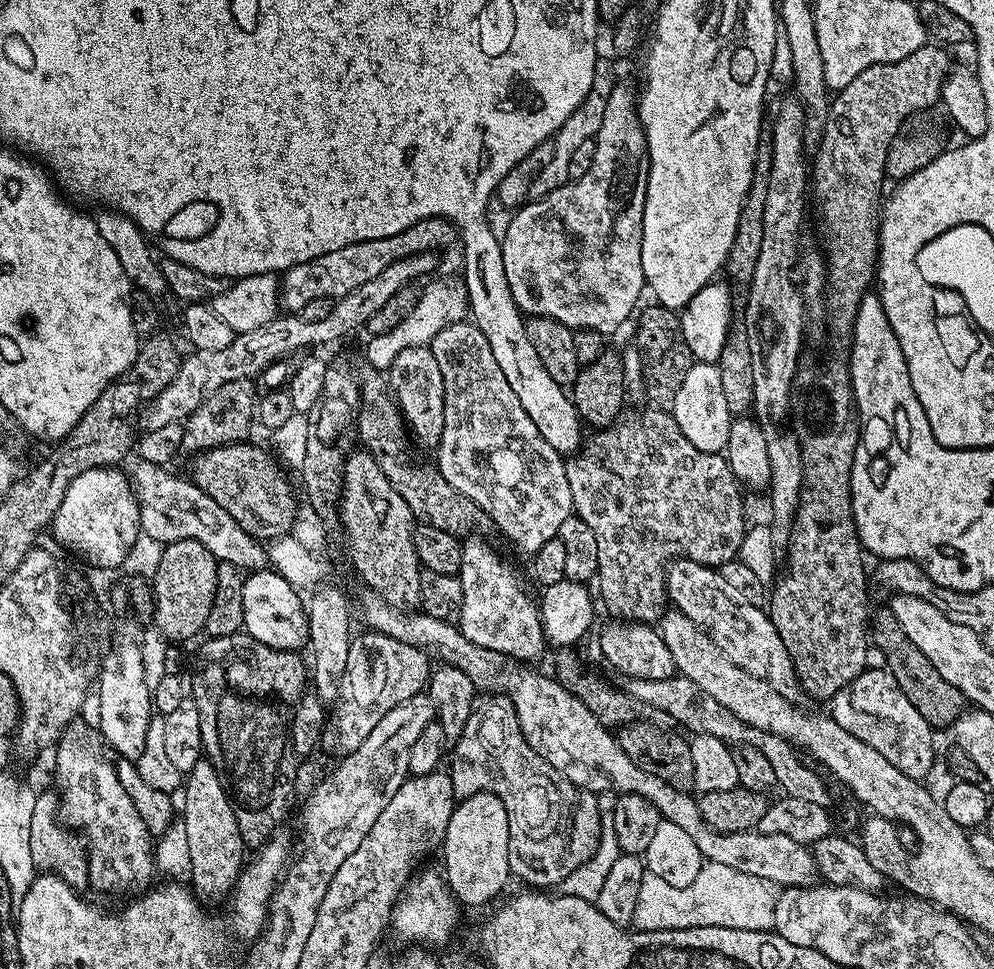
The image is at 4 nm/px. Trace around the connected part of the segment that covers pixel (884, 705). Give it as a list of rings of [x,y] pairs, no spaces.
[[[872,666],[867,671],[858,674],[851,684],[846,685],[831,699],[830,715],[832,719],[840,716],[840,720],[844,720],[844,716],[848,716],[848,712],[856,712],[856,704],[864,704],[864,712],[860,712],[860,716],[864,716],[864,720],[868,720],[868,712],[872,712],[872,720],[876,720],[876,716],[880,716],[880,720],[884,720],[884,716],[892,716],[892,732],[896,732],[896,724],[900,724],[900,732],[908,732],[908,740],[904,740],[904,744],[908,744],[908,752],[916,752],[916,760],[920,760],[920,764],[924,764],[924,760],[928,760],[928,756],[936,760],[938,748],[932,745],[932,735],[934,735],[932,725],[926,722],[926,718],[922,718],[922,714],[918,714],[918,710],[914,710],[910,698],[906,698],[906,694],[902,694],[894,674],[890,674],[887,667],[879,667]]]

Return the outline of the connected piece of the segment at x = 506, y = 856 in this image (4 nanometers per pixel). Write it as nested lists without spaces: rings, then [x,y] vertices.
[[[479,792],[457,803],[444,835],[442,875],[452,895],[465,909],[490,903],[507,886],[512,876],[509,850],[510,822],[506,806],[493,792]]]

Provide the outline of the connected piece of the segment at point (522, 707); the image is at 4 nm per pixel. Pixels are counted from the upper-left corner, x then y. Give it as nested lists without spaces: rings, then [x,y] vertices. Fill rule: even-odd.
[[[422,610],[388,612],[388,620],[392,620],[392,628],[388,628],[386,637],[421,648],[435,659],[437,656],[437,661],[462,670],[478,690],[492,688],[488,690],[508,695],[527,744],[580,789],[594,793],[641,794],[642,798],[654,802],[663,819],[686,830],[707,863],[731,866],[733,870],[742,870],[744,876],[754,874],[754,878],[768,880],[781,889],[806,888],[817,883],[818,871],[811,847],[786,838],[786,834],[766,834],[759,830],[719,832],[709,827],[701,816],[699,801],[692,798],[689,791],[670,786],[665,779],[637,766],[611,729],[598,722],[593,711],[555,677],[544,676],[526,666],[502,668],[500,665],[506,660],[501,652],[470,642],[456,624],[442,622]]]

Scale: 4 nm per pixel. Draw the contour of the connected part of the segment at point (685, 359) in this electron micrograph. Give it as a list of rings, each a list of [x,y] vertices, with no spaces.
[[[653,307],[639,313],[634,347],[641,354],[645,397],[655,407],[668,410],[674,402],[674,394],[678,394],[682,381],[686,379],[686,370],[690,370],[694,361],[690,354],[690,346],[686,346],[686,338],[682,338],[679,315],[669,308]]]

